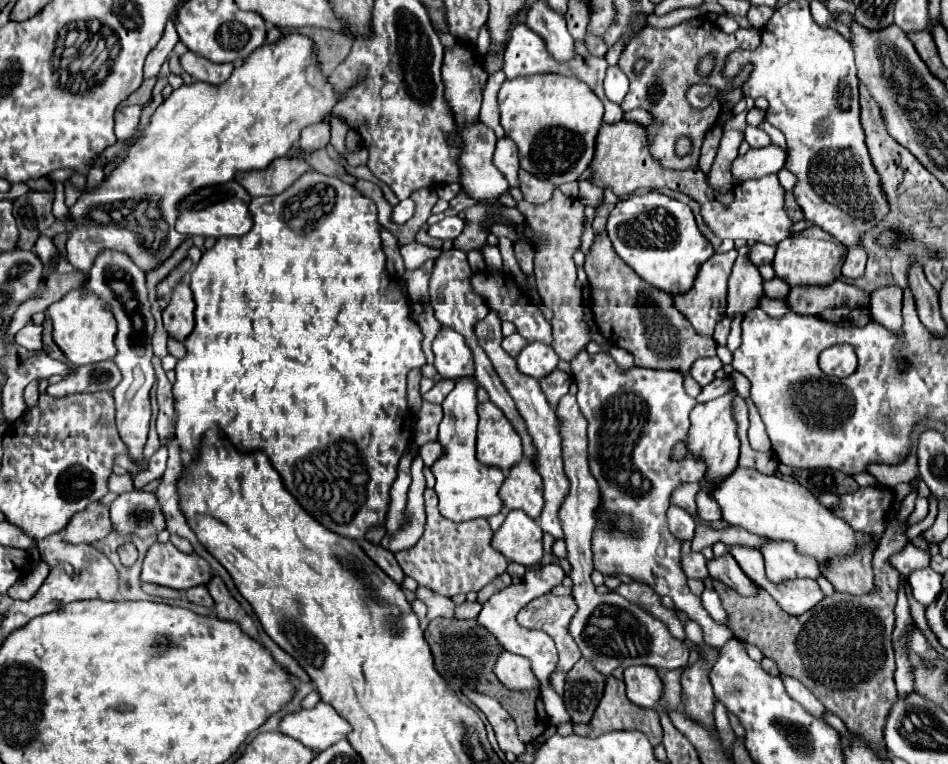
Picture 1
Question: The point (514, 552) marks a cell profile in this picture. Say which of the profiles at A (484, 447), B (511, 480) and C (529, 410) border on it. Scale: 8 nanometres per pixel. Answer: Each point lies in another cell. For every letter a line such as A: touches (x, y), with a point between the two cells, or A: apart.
A: apart
B: touches (524, 513)
C: touches (540, 526)

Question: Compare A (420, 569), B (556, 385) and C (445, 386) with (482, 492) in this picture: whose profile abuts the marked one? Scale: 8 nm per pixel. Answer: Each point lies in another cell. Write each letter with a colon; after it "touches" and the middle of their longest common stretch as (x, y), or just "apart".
A: touches (451, 519)
B: apart
C: touches (449, 392)

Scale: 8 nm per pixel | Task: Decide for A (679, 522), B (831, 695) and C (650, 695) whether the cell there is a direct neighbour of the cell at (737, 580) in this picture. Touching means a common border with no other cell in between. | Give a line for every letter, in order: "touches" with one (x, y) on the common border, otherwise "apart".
A: apart
B: touches (734, 589)
C: apart

